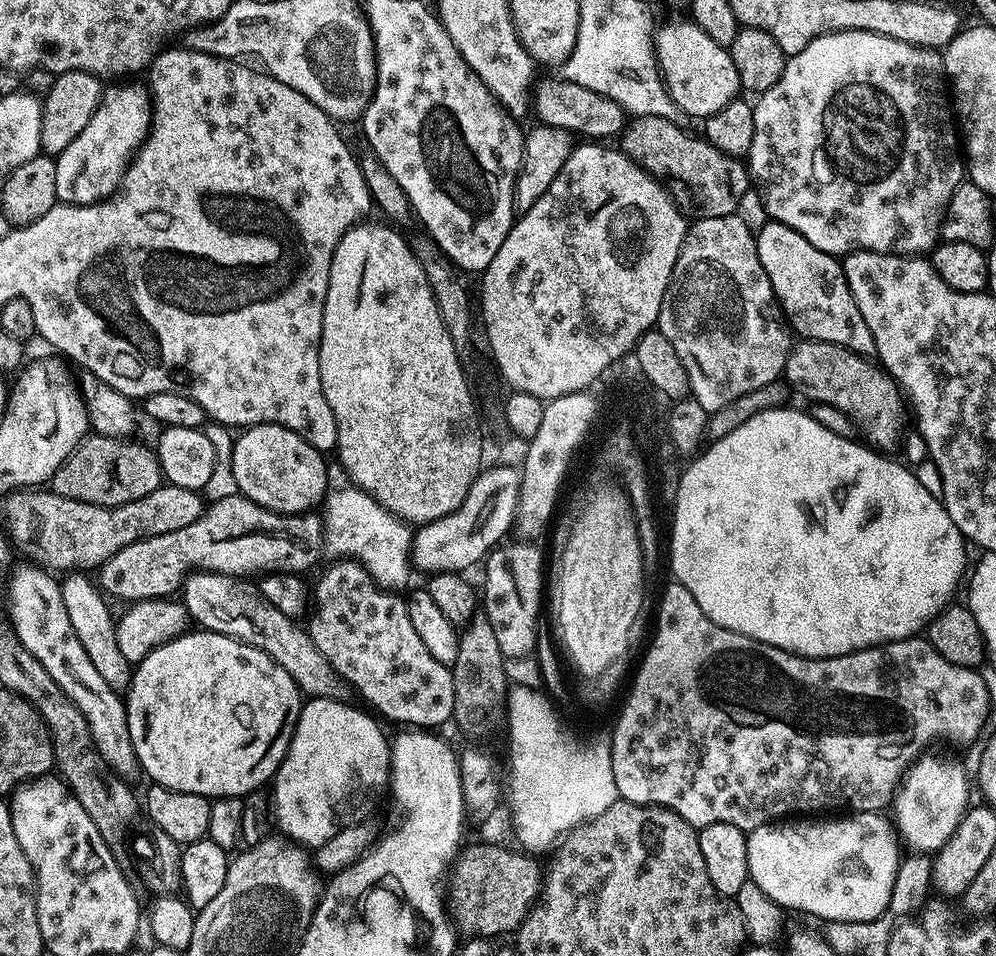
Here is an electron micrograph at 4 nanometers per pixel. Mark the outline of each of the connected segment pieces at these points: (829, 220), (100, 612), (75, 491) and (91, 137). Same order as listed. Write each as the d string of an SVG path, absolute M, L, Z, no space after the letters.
M825 32L823 36L811 40L798 54L787 57L782 70L782 78L778 78L778 82L774 82L774 86L770 86L770 90L759 93L758 99L754 104L754 142L750 146L746 157L746 167L750 173L751 183L760 191L760 200L764 203L764 208L768 211L767 219L769 221L785 224L790 226L790 230L798 230L798 234L802 234L802 238L806 238L806 242L810 242L814 246L818 246L818 250L828 252L837 258L843 258L850 252L886 252L889 254L899 254L901 256L911 256L913 254L928 254L936 247L942 236L942 221L948 210L948 203L952 200L954 190L965 179L966 164L962 159L962 148L958 143L958 128L954 123L954 112L950 107L950 92L946 87L946 77L944 75L944 58L943 55L935 48L923 48L918 44L910 42L902 42L898 38L890 38L882 34L874 34L873 32Z
M72 574L65 579L69 579L68 581L60 584L66 614L70 614L70 626L74 626L74 634L78 634L78 642L82 642L82 650L90 654L90 662L94 662L94 670L102 674L106 686L121 694L127 693L134 679L134 665L128 661L126 654L122 654L122 650L118 650L117 621L114 616L112 620L112 612L107 604L109 601L102 595L101 589L93 581L92 585L84 576L87 575Z
M89 435L72 457L52 475L51 491L57 492L62 498L103 508L117 508L138 500L138 494L132 494L132 476L128 470L132 466L132 458L126 450L122 450L124 443L109 436Z
M141 84L105 87L86 128L55 157L56 198L59 203L99 204L119 189L130 161L143 147L154 125L154 100L149 89Z

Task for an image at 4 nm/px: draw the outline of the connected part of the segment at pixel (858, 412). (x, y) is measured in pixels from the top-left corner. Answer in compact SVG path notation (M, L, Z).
M801 339L789 354L782 376L808 402L829 404L842 410L842 414L852 419L855 431L861 432L865 436L861 437L881 453L892 454L896 447L896 451L901 447L906 436L905 397L900 385L879 363L873 362L869 357L859 356L857 352L851 352L849 348L837 344Z

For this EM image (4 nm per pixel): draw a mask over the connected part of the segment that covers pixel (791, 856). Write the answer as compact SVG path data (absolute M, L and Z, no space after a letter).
M880 812L837 816L840 816L837 820L792 818L787 822L769 822L751 829L747 833L748 874L751 883L757 884L785 910L793 908L796 912L810 912L823 922L867 924L881 919L894 899L902 861L902 844L893 821L889 817L888 821Z

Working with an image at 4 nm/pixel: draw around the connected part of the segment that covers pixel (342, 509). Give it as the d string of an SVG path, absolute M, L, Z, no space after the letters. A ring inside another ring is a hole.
M355 486L347 487L333 487L326 497L326 507L322 512L323 551L327 555L329 552L334 556L332 558L356 561L381 588L403 593L410 573L413 529L393 512L383 508L369 492Z

